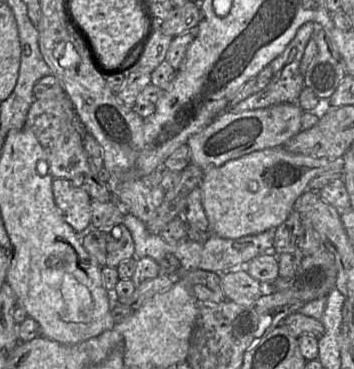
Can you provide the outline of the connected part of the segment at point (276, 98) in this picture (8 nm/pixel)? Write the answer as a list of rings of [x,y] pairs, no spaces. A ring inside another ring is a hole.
[[[311,21],[301,25],[283,52],[269,63],[273,75],[267,86],[227,110],[239,113],[282,103],[298,104],[304,87],[299,64],[314,30],[315,24]]]

